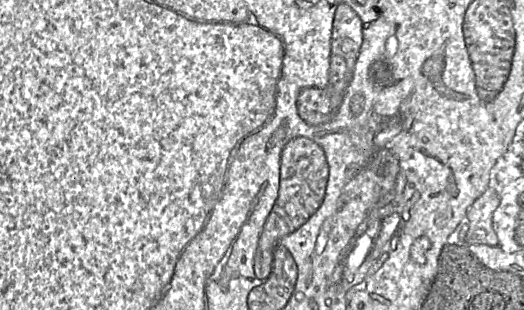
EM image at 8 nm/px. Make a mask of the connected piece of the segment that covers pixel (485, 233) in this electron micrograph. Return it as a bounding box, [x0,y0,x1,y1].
[466,187,499,246]

